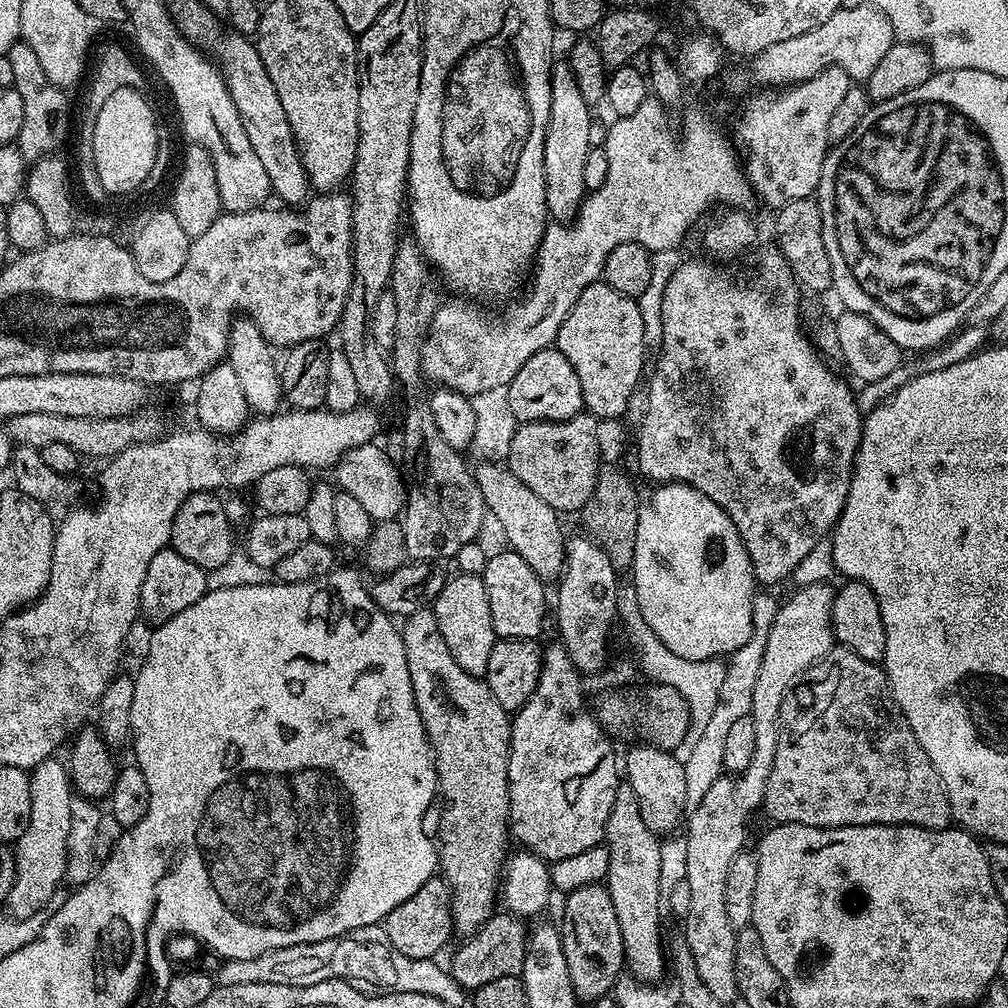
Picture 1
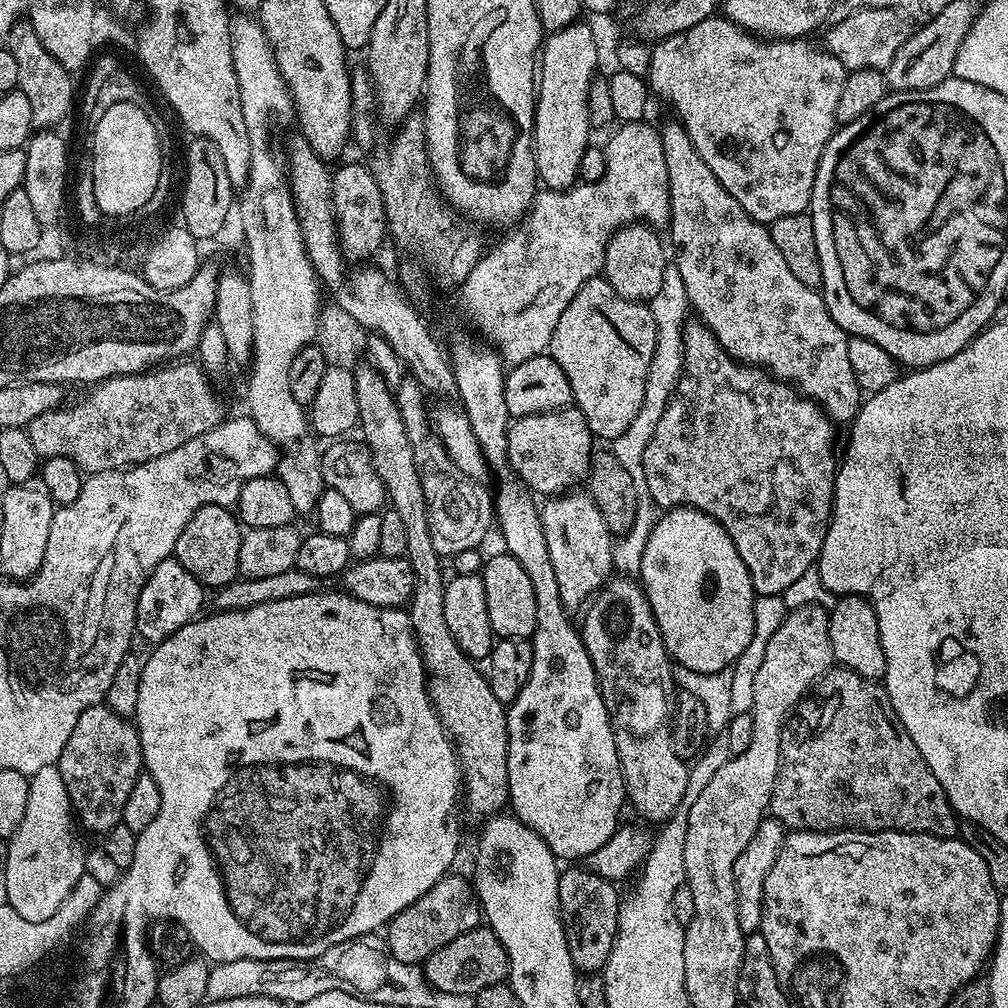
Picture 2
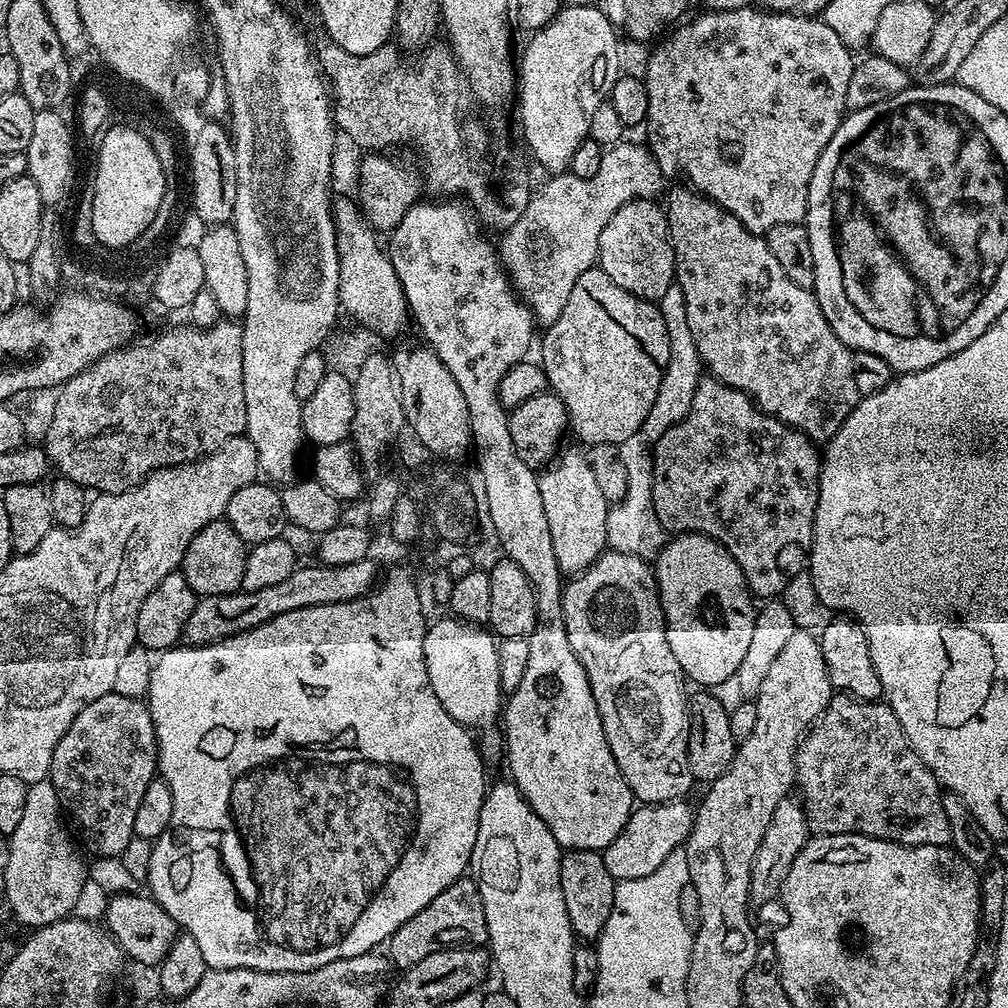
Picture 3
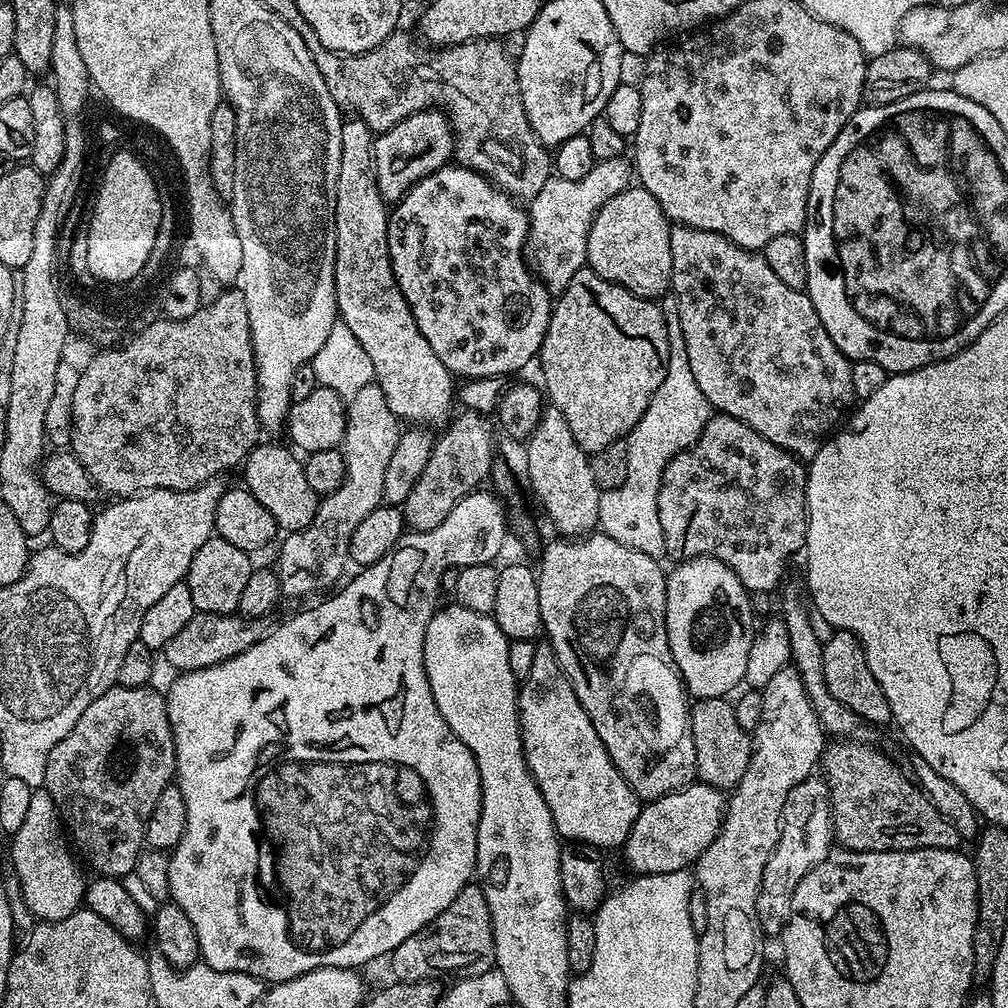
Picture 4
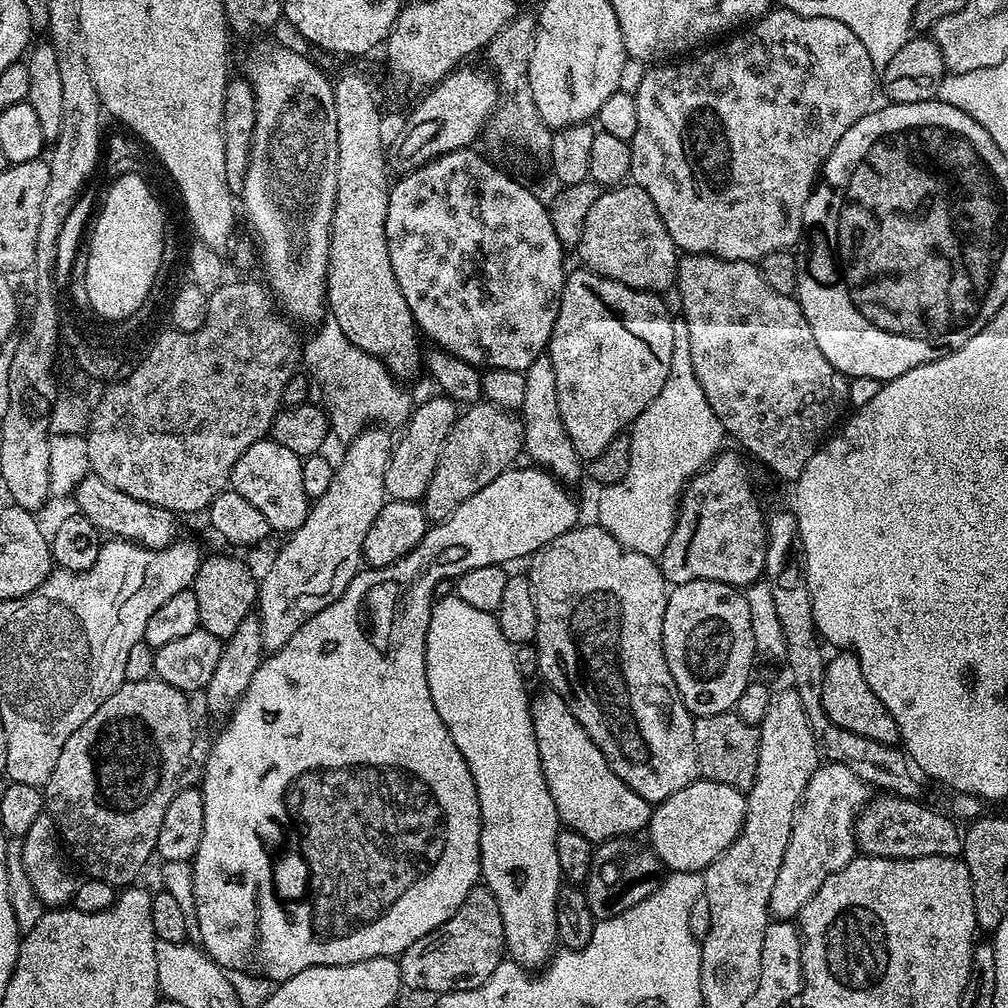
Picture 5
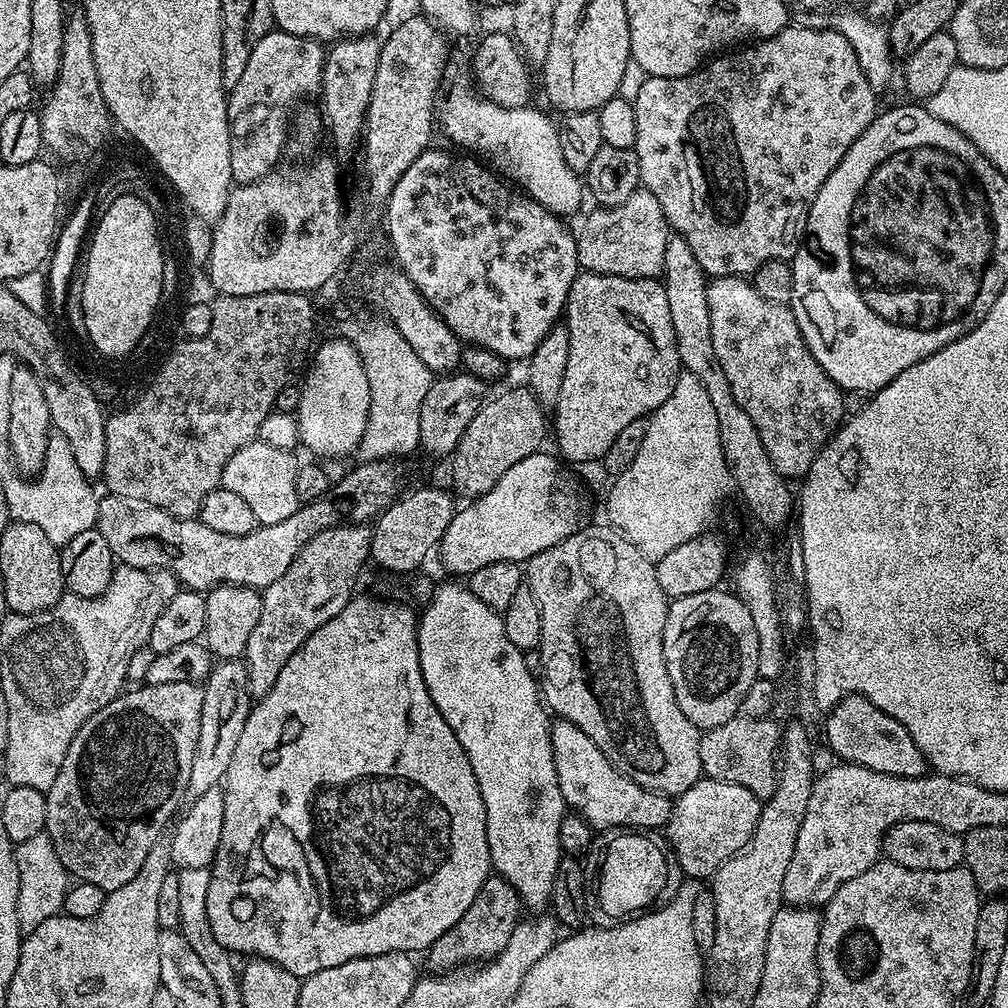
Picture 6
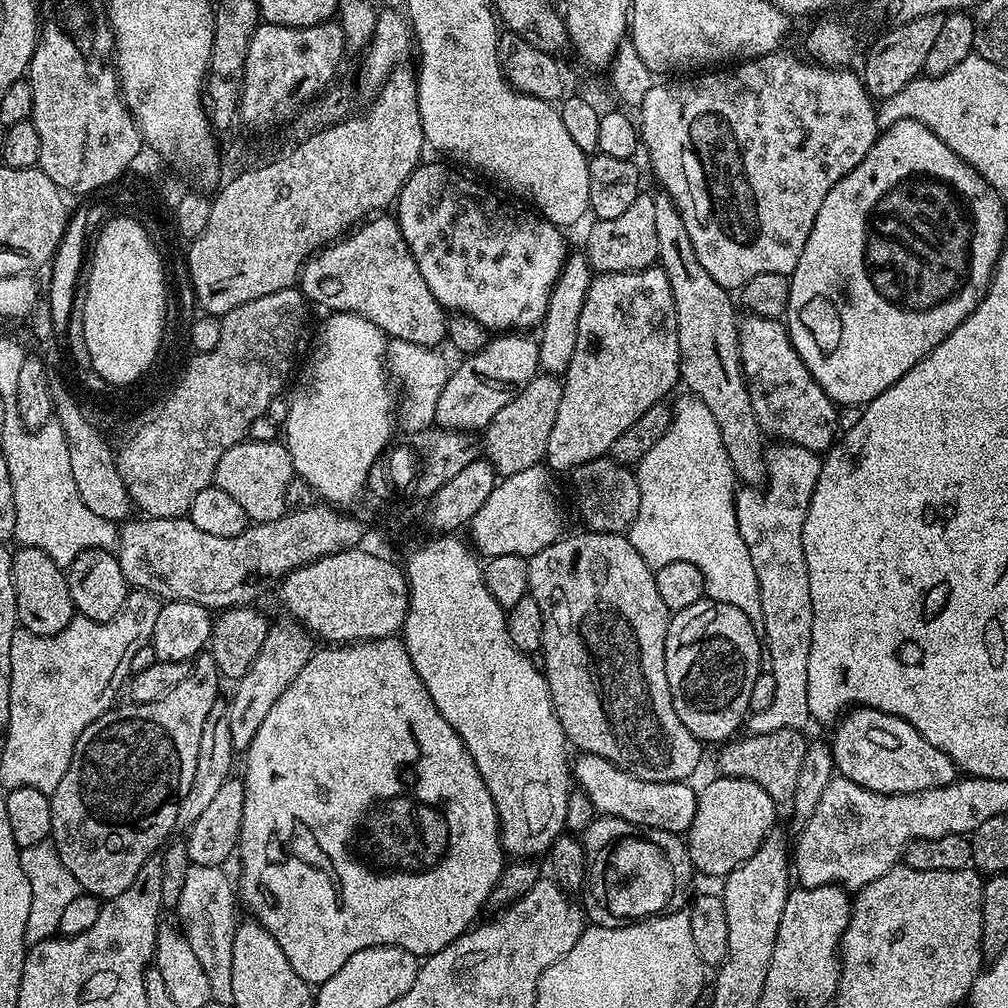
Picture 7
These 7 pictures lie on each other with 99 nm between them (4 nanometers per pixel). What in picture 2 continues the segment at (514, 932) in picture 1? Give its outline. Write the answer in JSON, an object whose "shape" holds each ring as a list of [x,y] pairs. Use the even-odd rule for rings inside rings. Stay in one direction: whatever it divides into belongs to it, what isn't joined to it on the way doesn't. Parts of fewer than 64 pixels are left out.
{"shape":[[[487,926],[470,930],[454,938],[454,942],[446,942],[442,950],[434,950],[434,954],[430,954],[422,967],[428,984],[446,994],[475,996],[478,990],[486,990],[486,986],[502,984],[508,979],[508,955],[502,942]]]}

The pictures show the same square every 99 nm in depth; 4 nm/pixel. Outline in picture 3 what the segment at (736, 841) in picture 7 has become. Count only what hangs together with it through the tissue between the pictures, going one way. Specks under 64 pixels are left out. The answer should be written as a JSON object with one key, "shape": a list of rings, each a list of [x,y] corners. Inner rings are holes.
{"shape":[[[682,799],[637,807],[622,834],[618,834],[618,838],[614,838],[614,842],[602,850],[604,865],[612,877],[618,882],[646,878],[646,874],[654,874],[654,870],[658,870],[658,866],[662,866],[662,862],[674,854],[674,850],[684,847],[694,819],[693,805],[688,803],[687,799]]]}

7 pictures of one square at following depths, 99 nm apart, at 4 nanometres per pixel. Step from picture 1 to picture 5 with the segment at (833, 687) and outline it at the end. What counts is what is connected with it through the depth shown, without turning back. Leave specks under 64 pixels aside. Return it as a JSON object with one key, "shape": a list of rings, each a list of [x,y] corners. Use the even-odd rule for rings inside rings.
{"shape":[[[880,794],[869,799],[856,818],[856,843],[861,853],[888,856],[891,860],[909,860],[927,856],[959,857],[964,851],[962,828],[951,815],[943,816],[927,808],[916,798]]]}

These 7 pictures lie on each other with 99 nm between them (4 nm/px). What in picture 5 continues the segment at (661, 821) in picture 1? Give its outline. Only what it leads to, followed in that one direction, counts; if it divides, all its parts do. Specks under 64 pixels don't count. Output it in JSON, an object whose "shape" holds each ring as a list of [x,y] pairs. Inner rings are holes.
{"shape":[[[595,523],[592,524],[586,525],[585,528],[583,526],[572,528],[566,534],[551,540],[547,546],[531,557],[532,569],[527,569],[526,575],[528,581],[532,583],[532,593],[538,610],[538,630],[534,643],[538,650],[539,675],[544,676],[545,682],[548,683],[545,685],[551,691],[557,692],[566,702],[566,706],[570,706],[574,718],[578,718],[582,730],[586,730],[586,734],[594,742],[594,746],[598,746],[598,750],[602,750],[602,754],[608,765],[614,770],[614,774],[618,774],[618,778],[622,778],[622,782],[626,782],[626,786],[630,786],[630,790],[634,790],[642,799],[655,806],[660,801],[670,798],[670,794],[693,784],[698,779],[700,771],[694,746],[694,730],[692,729],[694,717],[682,702],[682,698],[674,686],[674,678],[670,674],[670,666],[666,666],[666,654],[662,646],[662,622],[666,614],[670,588],[660,572],[659,563],[653,557],[643,556],[634,550],[624,548],[605,528],[601,528]]]}

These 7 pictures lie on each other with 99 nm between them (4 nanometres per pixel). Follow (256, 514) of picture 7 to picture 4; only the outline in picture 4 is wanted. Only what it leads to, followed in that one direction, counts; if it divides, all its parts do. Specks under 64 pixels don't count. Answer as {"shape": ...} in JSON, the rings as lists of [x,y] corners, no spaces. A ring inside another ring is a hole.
{"shape":[[[257,443],[244,459],[243,487],[247,488],[250,494],[254,494],[254,498],[258,498],[258,502],[262,502],[266,510],[270,510],[270,518],[274,518],[277,529],[281,533],[306,530],[306,526],[314,522],[318,497],[314,490],[310,490],[310,485],[306,482],[301,457],[291,447],[283,448],[280,444],[264,443]]]}

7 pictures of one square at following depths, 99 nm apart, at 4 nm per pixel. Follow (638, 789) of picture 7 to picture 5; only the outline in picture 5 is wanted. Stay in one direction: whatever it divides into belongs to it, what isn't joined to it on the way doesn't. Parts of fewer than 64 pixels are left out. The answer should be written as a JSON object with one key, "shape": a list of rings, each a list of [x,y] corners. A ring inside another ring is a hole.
{"shape":[[[551,690],[543,691],[531,697],[532,721],[538,754],[542,758],[542,772],[561,825],[593,842],[628,838],[633,835],[631,832],[643,833],[652,816],[653,805],[614,774],[602,750],[594,746],[561,696]]]}

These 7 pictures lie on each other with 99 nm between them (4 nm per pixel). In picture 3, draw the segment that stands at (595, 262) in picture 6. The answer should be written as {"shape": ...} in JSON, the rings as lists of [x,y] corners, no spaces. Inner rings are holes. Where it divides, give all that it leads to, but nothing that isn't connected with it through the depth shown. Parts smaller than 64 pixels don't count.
{"shape":[[[655,199],[631,200],[614,210],[614,218],[602,226],[596,259],[598,267],[610,274],[610,282],[638,298],[660,302],[668,291],[673,291],[676,259],[668,233],[667,211],[656,203]]]}

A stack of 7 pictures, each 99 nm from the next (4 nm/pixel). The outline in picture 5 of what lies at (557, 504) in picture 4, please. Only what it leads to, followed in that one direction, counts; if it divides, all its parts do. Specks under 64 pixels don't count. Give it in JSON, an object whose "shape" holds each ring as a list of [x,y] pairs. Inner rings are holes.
{"shape":[[[548,355],[539,356],[524,372],[526,378],[526,394],[522,398],[522,406],[518,409],[524,421],[523,451],[533,465],[551,472],[557,480],[565,485],[573,486],[586,472],[579,454],[574,450],[574,442],[570,442],[570,434],[566,434],[566,426],[562,422],[562,410],[558,410],[558,378],[554,378],[554,362]]]}

